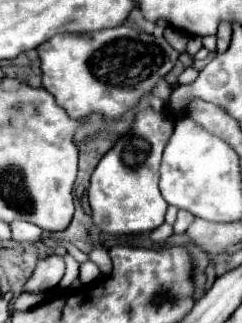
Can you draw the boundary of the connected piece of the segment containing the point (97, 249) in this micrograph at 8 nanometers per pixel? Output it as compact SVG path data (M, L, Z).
M100 244L94 246L94 250L90 252L90 260L100 268L102 276L108 276L112 272L112 262L110 262L110 256L108 256L108 250Z

